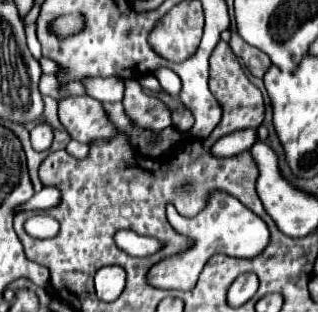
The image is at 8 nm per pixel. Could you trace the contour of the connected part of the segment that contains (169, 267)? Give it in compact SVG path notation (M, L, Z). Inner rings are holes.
M213 193L209 205L197 217L193 217L193 219L181 217L177 213L177 209L173 207L173 203L167 203L167 219L169 219L169 223L173 225L173 229L177 233L191 237L195 241L195 245L193 245L191 251L185 251L185 253L175 255L175 257L169 257L169 259L157 263L155 267L151 267L151 271L147 275L147 281L153 287L189 291L189 289L195 287L195 283L199 279L199 273L201 273L203 265L207 263L207 259L211 255L215 255L215 253L223 253L225 247L221 247L221 245L239 245L239 211L237 211L237 201L231 199L225 193ZM177 267L183 267L185 271L177 275Z

